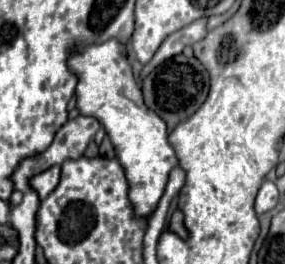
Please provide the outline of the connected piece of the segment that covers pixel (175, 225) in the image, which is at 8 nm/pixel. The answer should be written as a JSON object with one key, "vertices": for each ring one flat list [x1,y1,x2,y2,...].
{"vertices":[[177,209,173,215,171,215,171,219,169,219,169,229,171,231,175,231,181,239,187,239,187,229,185,229,185,225,183,225,183,213]]}

